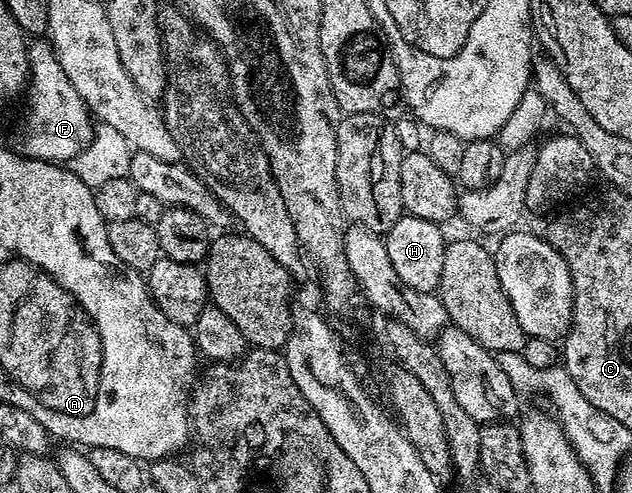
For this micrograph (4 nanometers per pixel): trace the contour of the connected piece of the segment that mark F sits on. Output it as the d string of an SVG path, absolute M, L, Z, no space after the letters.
M45 39L28 46L29 79L27 98L29 97L29 114L25 117L25 126L21 129L20 152L37 161L68 163L87 143L91 143L95 118L83 103L79 91L71 87L71 79L57 58L57 50Z

